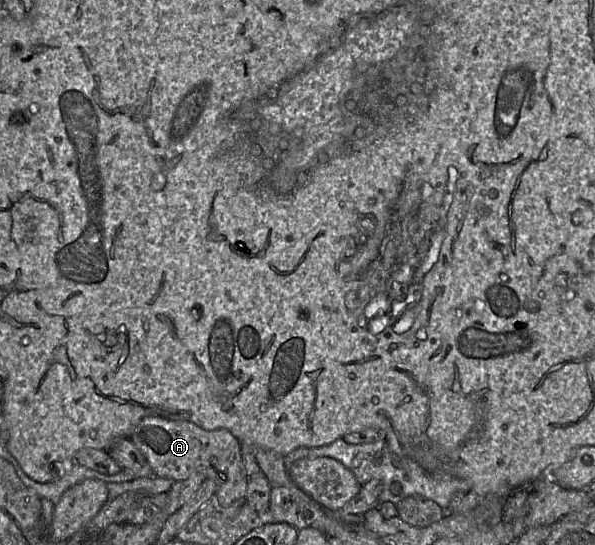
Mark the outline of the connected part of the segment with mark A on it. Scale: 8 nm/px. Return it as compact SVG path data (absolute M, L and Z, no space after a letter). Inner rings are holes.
M150 415L139 422L129 439L145 456L156 476L181 481L201 473L216 483L214 496L222 507L239 508L247 502L248 476L241 445L227 429L205 430L189 421Z

